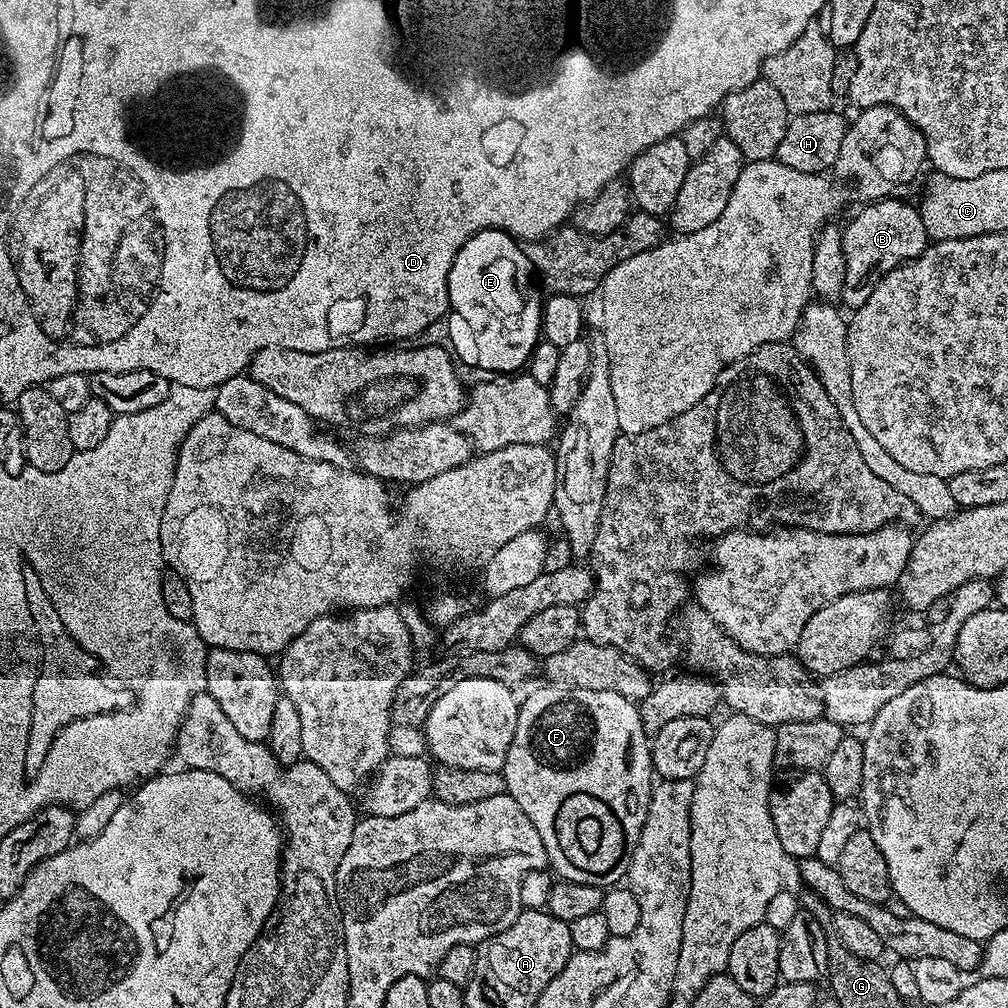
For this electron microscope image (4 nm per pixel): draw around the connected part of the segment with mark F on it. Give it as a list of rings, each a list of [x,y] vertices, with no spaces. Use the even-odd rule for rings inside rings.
[[[549,683],[547,687],[534,689],[525,700],[523,697],[519,701],[518,726],[514,730],[514,742],[510,742],[510,750],[506,754],[502,769],[507,795],[512,796],[514,802],[522,806],[522,814],[526,814],[530,822],[534,822],[534,830],[538,830],[538,838],[542,838],[542,846],[546,846],[548,864],[557,872],[555,875],[559,879],[586,882],[599,888],[619,885],[628,875],[628,868],[632,864],[638,838],[642,838],[642,826],[646,822],[646,814],[652,801],[654,769],[650,733],[642,726],[637,701],[628,700],[622,694],[614,694],[614,690],[578,690],[554,683]]]

